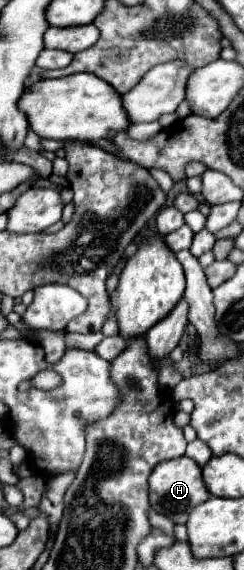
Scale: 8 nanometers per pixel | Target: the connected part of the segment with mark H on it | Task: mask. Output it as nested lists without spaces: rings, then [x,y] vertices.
[[[179,456],[173,460],[165,460],[159,466],[153,468],[149,476],[149,502],[151,508],[155,508],[159,514],[171,518],[175,524],[185,524],[187,514],[201,502],[209,500],[211,494],[205,488],[203,476],[201,476],[201,466],[197,466],[195,460],[189,456]]]

